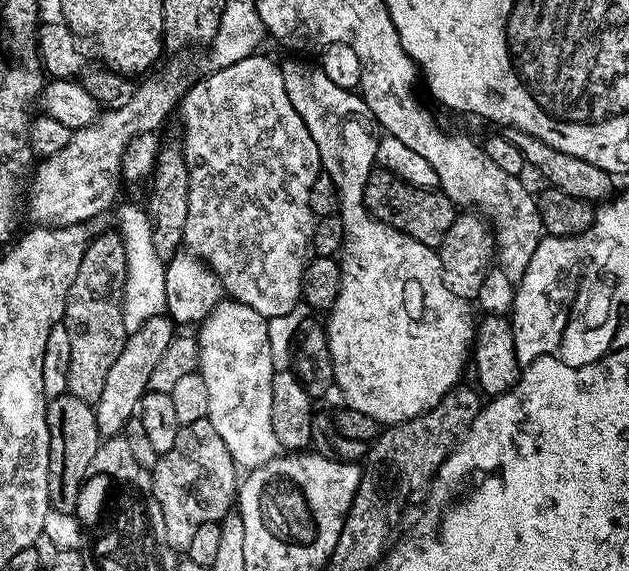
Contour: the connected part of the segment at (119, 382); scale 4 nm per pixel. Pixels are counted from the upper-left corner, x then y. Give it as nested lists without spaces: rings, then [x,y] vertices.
[[[162,313],[149,319],[141,328],[126,338],[123,353],[119,353],[115,365],[111,365],[110,371],[107,372],[107,385],[103,385],[103,393],[95,404],[97,424],[102,436],[120,436],[125,426],[129,424],[129,420],[138,414],[141,399],[145,396],[151,381],[151,373],[155,365],[159,365],[163,353],[167,353],[174,337],[175,324],[168,314]]]

